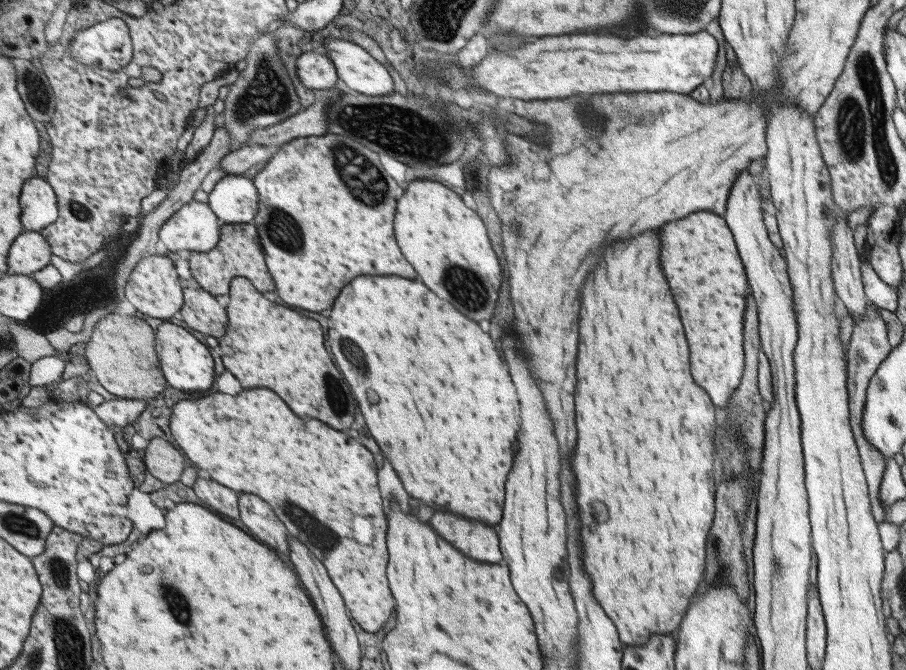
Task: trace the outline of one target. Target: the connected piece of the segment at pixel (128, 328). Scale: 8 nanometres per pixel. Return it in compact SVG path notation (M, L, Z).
M109 313L97 323L89 324L91 339L86 342L86 360L91 374L116 396L153 400L165 390L166 377L157 354L157 332L145 320L134 315Z

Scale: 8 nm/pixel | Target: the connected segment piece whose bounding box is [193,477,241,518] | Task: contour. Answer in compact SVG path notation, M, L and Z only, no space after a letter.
M199 477L193 485L193 490L202 502L215 508L217 512L227 514L231 518L240 518L240 494L233 492L231 488L225 488L223 484Z

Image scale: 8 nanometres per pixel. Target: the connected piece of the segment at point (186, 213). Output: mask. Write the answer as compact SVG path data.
M193 200L161 227L160 240L172 252L209 252L221 242L223 223L212 206Z

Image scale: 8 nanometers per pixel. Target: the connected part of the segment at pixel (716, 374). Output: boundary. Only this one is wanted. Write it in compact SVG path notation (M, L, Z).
M693 212L693 216L671 220L661 226L665 232L665 252L661 252L661 260L665 260L665 276L669 276L669 288L673 288L673 296L677 296L677 308L681 308L681 320L685 320L685 336L689 336L689 364L693 364L693 380L713 396L713 404L720 408L727 405L729 395L739 385L741 368L743 368L743 352L741 352L741 322L743 322L743 306L747 296L745 274L733 246L733 238L725 226L723 218L713 212Z

